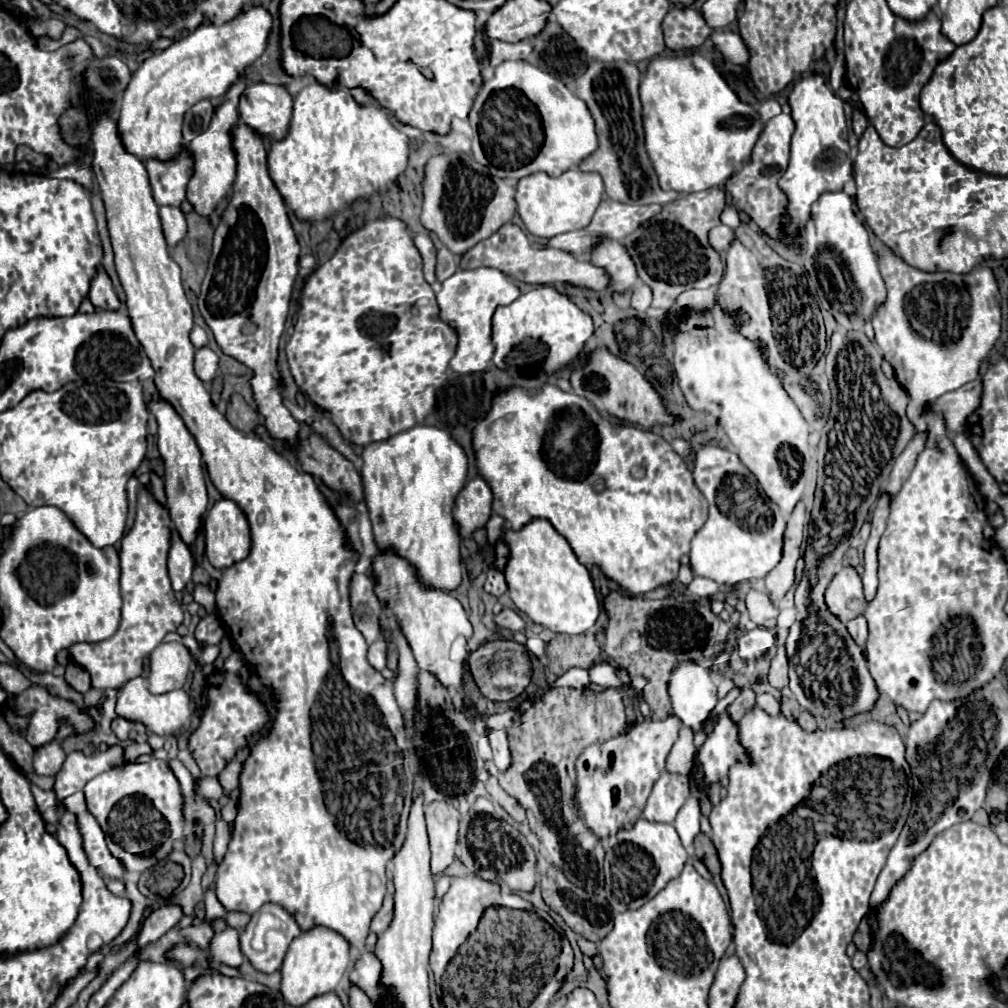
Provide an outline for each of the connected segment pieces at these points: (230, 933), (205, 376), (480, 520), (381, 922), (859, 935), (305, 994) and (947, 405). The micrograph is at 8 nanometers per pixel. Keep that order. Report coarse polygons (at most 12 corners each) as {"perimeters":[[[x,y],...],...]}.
{"perimeters":[[[228,927],[210,943],[210,963],[240,967],[240,933]],[[208,347],[196,351],[194,371],[212,383],[218,373],[218,355]],[[478,475],[458,493],[454,519],[462,537],[486,525],[492,489]],[[386,895],[384,907],[372,919],[370,929],[384,933],[392,923],[394,897]],[[866,919],[854,933],[854,943],[860,951],[868,951],[872,943]],[[326,927],[302,931],[284,957],[292,1007],[334,991],[350,945]],[[976,379],[934,403],[950,433],[964,433],[980,407],[982,381]]]}

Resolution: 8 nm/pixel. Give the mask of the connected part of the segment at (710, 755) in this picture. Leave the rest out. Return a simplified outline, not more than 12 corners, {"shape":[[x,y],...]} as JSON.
{"shape":[[720,715],[700,749],[706,783],[728,775],[744,761],[738,727]]}

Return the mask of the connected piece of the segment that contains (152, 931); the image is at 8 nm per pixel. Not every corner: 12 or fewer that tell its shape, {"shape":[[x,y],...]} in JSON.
{"shape":[[180,905],[152,911],[136,937],[138,949],[158,941],[182,919]]}

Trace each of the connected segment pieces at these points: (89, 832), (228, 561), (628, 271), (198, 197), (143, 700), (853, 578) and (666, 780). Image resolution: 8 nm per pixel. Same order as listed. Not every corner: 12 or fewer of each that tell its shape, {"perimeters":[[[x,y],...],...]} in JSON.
{"perimeters":[[[84,793],[62,799],[84,837],[88,861],[104,875],[122,879],[126,869],[112,857],[104,833],[88,813]],[[232,499],[206,523],[206,557],[226,569],[250,553],[250,525]],[[618,241],[594,247],[592,263],[610,273],[610,291],[638,283],[636,267]],[[240,77],[206,133],[188,143],[186,199],[210,215],[236,179],[232,129],[248,81]],[[144,675],[118,693],[116,713],[170,737],[192,715],[184,689],[148,693]],[[844,567],[826,589],[826,605],[842,623],[866,609],[862,581]],[[664,771],[642,817],[672,823],[690,795],[688,777]]]}

